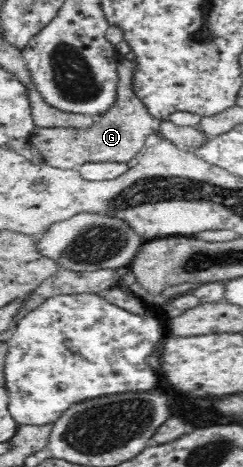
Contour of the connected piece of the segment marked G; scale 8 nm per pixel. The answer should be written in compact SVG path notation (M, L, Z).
M123 56L118 61L116 68L119 72L116 102L113 104L113 107L110 107L108 112L97 117L97 120L90 128L42 128L35 126L35 129L32 129L29 135L31 143L44 155L47 164L61 169L74 169L77 165L91 162L127 163L131 158L138 157L139 153L143 152L142 147L147 145L147 137L158 129L162 120L153 117L148 112L147 106L136 95L135 90L132 89L136 63Z

